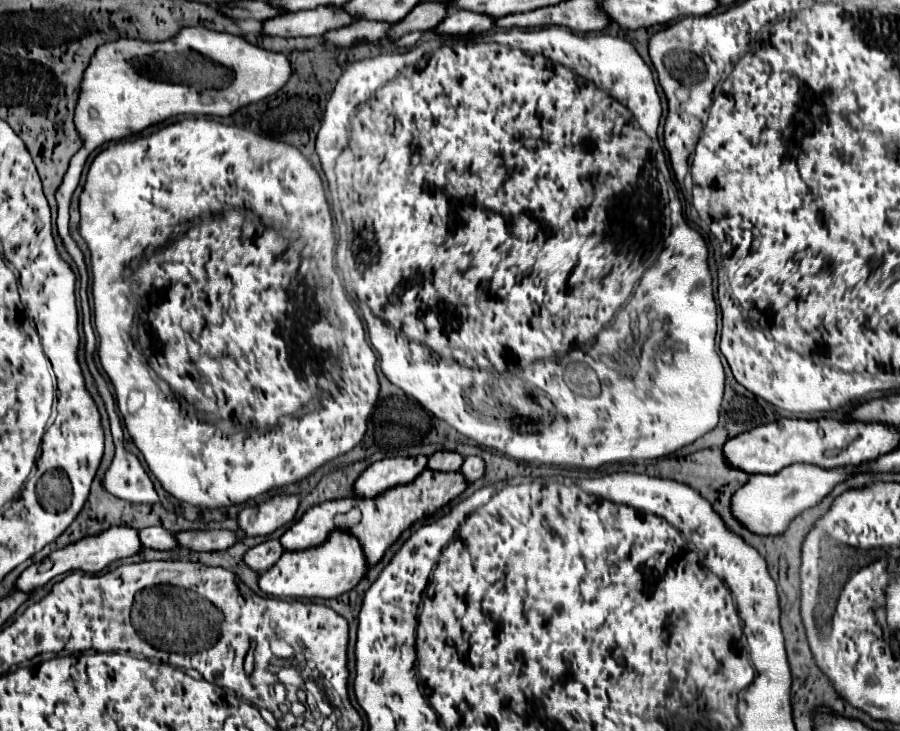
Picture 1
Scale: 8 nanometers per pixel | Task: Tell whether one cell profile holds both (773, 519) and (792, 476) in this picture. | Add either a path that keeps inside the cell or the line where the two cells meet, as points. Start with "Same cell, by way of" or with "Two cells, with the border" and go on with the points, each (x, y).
Same cell, by way of (778, 495)

